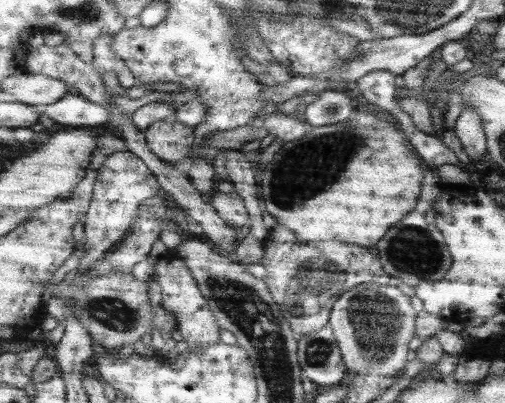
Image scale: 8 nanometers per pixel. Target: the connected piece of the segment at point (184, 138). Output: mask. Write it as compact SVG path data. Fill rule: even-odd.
M171 120L152 122L143 136L152 154L172 165L190 156L193 148L192 128Z

